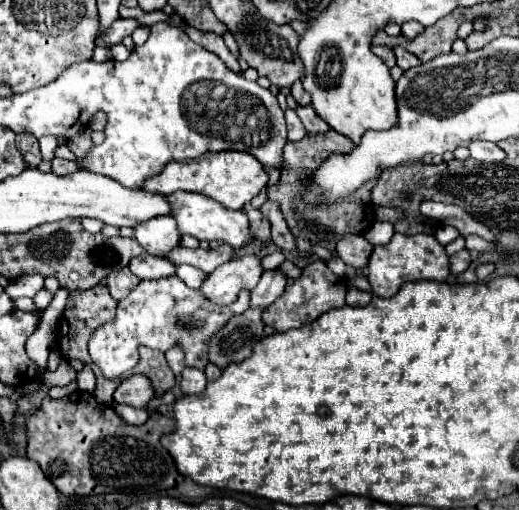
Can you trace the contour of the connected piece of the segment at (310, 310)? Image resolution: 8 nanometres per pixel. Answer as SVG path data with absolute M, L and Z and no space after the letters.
M313 261L303 269L303 275L297 281L291 281L285 287L285 293L267 307L265 311L265 325L275 327L275 331L289 331L295 327L303 327L307 323L313 323L317 317L321 317L329 309L337 309L345 305L345 293L347 293L347 281L343 277L337 277L325 261Z

